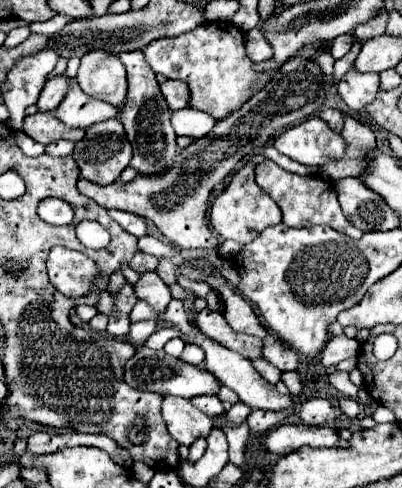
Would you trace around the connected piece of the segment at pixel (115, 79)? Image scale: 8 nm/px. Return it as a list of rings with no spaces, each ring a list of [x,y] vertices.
[[[94,49],[80,59],[80,69],[76,75],[80,89],[100,101],[110,105],[124,105],[126,101],[126,69],[122,61],[108,51]]]

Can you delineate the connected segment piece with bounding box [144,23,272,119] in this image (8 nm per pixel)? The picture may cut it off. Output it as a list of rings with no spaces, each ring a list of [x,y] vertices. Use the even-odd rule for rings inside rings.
[[[204,23],[200,29],[182,33],[180,37],[160,37],[160,41],[152,41],[152,45],[144,49],[144,57],[156,73],[188,83],[192,91],[190,107],[200,109],[214,119],[224,119],[240,109],[244,101],[272,79],[270,71],[252,71],[252,61],[246,57],[244,49],[244,35],[232,23]]]

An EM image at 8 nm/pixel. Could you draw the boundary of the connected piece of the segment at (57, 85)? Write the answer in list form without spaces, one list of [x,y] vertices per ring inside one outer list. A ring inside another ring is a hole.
[[[56,75],[56,77],[48,79],[40,93],[40,99],[36,103],[38,111],[54,111],[68,91],[68,81],[70,79],[66,79],[64,75]]]

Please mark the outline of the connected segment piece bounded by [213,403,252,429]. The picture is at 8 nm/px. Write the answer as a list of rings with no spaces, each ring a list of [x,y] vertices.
[[[236,403],[236,405],[232,405],[232,409],[230,411],[226,411],[224,413],[224,421],[222,423],[214,423],[213,427],[220,428],[224,427],[224,423],[230,423],[230,425],[240,425],[240,423],[244,423],[246,421],[246,417],[250,415],[250,407],[248,405],[244,405],[244,403]]]

